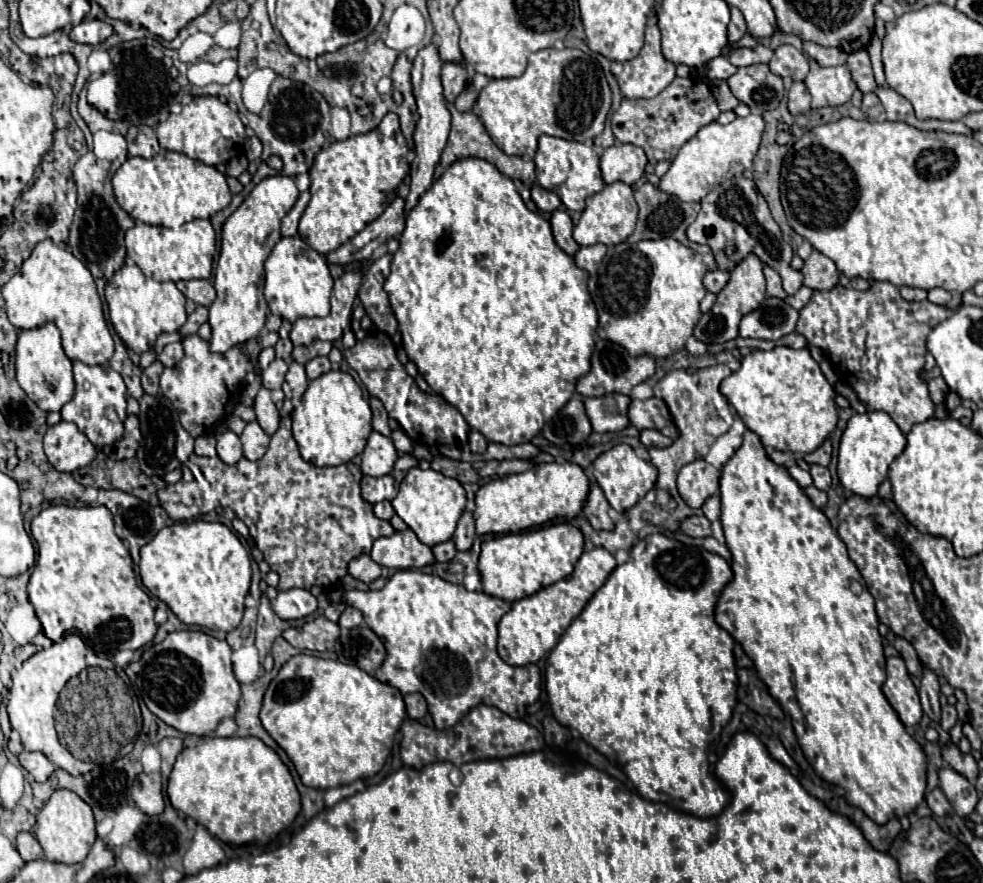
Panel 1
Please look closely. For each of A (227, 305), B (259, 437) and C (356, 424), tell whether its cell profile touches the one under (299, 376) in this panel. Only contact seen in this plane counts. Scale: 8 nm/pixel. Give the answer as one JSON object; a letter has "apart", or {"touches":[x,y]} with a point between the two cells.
{"A":"apart","B":"apart","C":{"touches":[304,392]}}

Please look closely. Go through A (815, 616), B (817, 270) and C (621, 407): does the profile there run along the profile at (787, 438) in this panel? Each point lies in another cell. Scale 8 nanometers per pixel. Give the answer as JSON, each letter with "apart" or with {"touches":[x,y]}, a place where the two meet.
{"A":{"touches":[757,436]},"B":"apart","C":"apart"}

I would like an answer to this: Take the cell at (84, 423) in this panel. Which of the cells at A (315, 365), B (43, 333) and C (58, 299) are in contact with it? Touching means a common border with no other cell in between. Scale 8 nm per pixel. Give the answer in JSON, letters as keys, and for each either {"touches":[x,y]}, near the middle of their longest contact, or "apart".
{"A":"apart","B":{"touches":[74,387]},"C":{"touches":[90,364]}}

